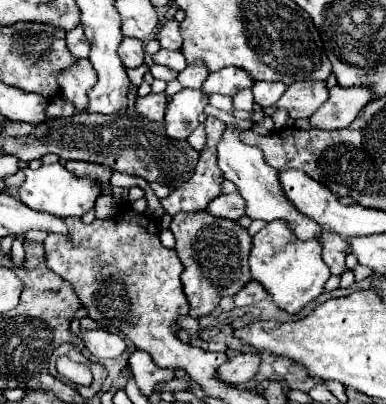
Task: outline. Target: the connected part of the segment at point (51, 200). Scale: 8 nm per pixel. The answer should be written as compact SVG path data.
M42 165L38 169L24 169L26 181L20 187L20 201L28 205L34 211L50 213L56 217L82 217L88 211L94 209L96 199L102 195L102 187L92 177L76 177L70 171L66 171L64 165Z

